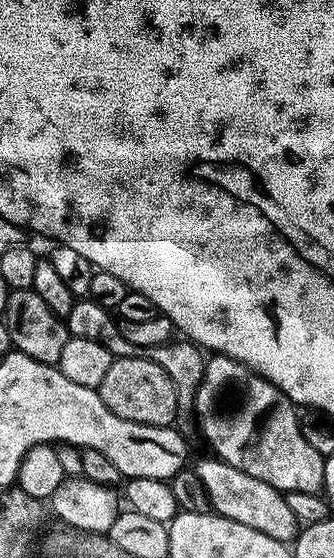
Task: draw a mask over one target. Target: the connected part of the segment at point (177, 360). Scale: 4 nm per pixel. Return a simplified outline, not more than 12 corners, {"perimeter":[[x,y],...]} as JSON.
{"perimeter":[[74,299],[70,336],[91,338],[114,357],[144,356],[178,397],[196,393],[207,360],[188,338],[132,345],[110,309]]}

